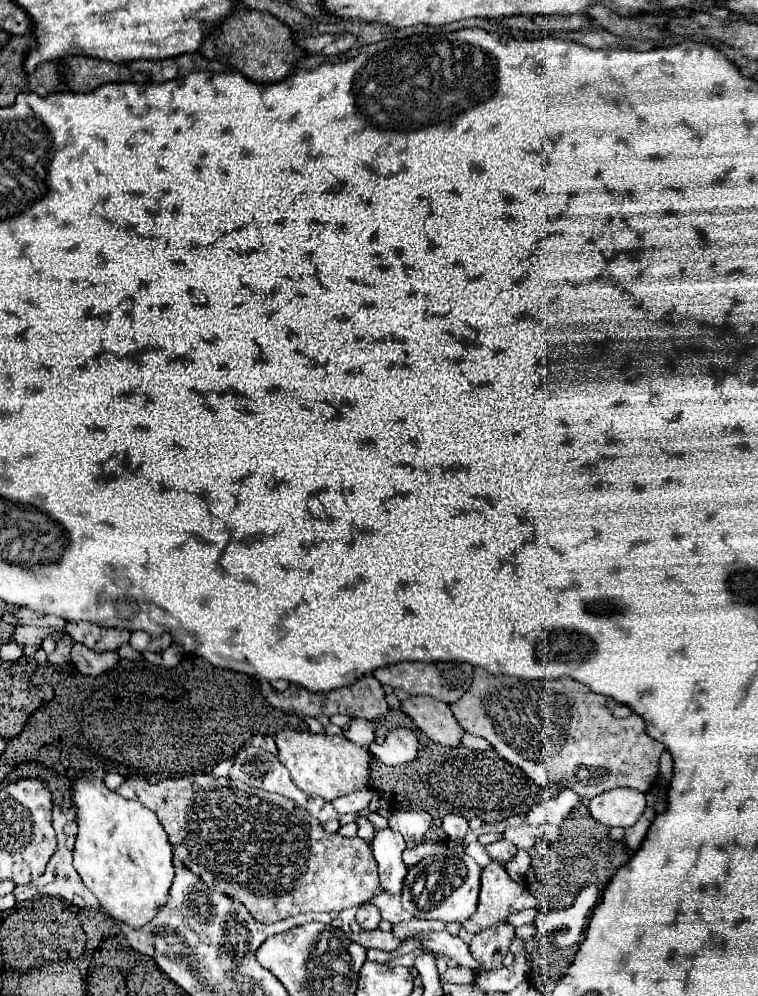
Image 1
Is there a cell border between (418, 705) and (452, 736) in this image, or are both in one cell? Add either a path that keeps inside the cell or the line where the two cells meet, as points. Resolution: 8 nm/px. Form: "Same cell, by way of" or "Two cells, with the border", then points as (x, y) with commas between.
Same cell, by way of (440, 717)

